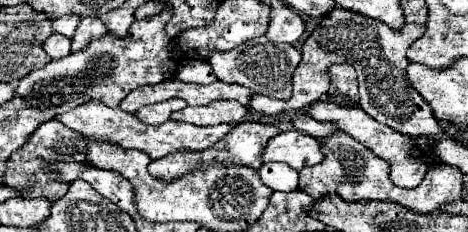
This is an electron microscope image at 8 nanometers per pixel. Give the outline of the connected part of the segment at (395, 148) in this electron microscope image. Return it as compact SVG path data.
M315 101L309 105L309 109L301 109L297 113L305 113L317 121L331 121L335 123L337 127L341 127L341 131L349 133L353 139L357 139L359 143L363 143L365 147L369 147L371 151L375 151L379 157L383 157L389 165L391 165L391 181L397 185L397 187L405 187L405 189L413 189L421 183L421 179L425 177L427 173L427 163L423 161L423 157L415 157L411 155L411 141L409 137L393 131L391 127L385 127L381 123L377 123L373 117L369 117L363 109L355 109L355 107L345 107L345 105L339 105L339 103L333 103L333 101Z

